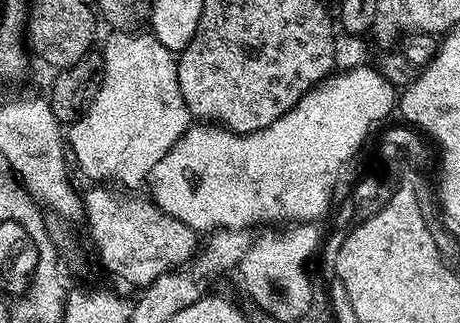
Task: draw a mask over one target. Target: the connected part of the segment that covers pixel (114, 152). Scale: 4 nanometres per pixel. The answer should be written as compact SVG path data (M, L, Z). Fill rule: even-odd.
M114 30L106 38L106 47L100 50L102 55L102 63L104 64L104 76L100 84L100 92L92 100L92 104L85 112L78 118L73 119L72 125L68 130L68 150L74 158L78 161L78 166L87 174L88 177L94 178L99 174L102 178L115 178L118 182L123 182L126 186L138 186L147 181L153 175L156 164L160 160L164 160L167 154L177 142L182 141L183 134L186 133L188 127L191 125L192 119L190 116L190 109L184 104L184 100L180 96L180 80L178 79L178 60L175 51L164 48L164 44L160 44L160 40L156 40L153 33L145 32L131 32L129 30Z

